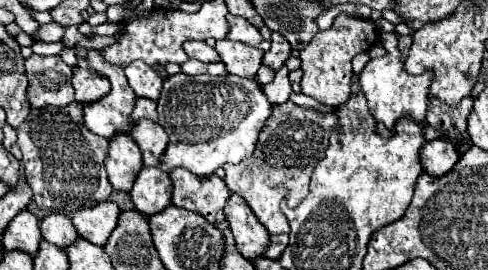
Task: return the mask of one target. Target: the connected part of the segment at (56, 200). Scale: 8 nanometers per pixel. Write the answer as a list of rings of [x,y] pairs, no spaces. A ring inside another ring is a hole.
[[[71,102],[63,108],[51,106],[31,110],[27,120],[17,128],[17,146],[23,152],[27,184],[39,208],[73,214],[107,200],[113,192],[103,164],[109,146],[107,138],[99,138],[87,130],[79,102]]]

